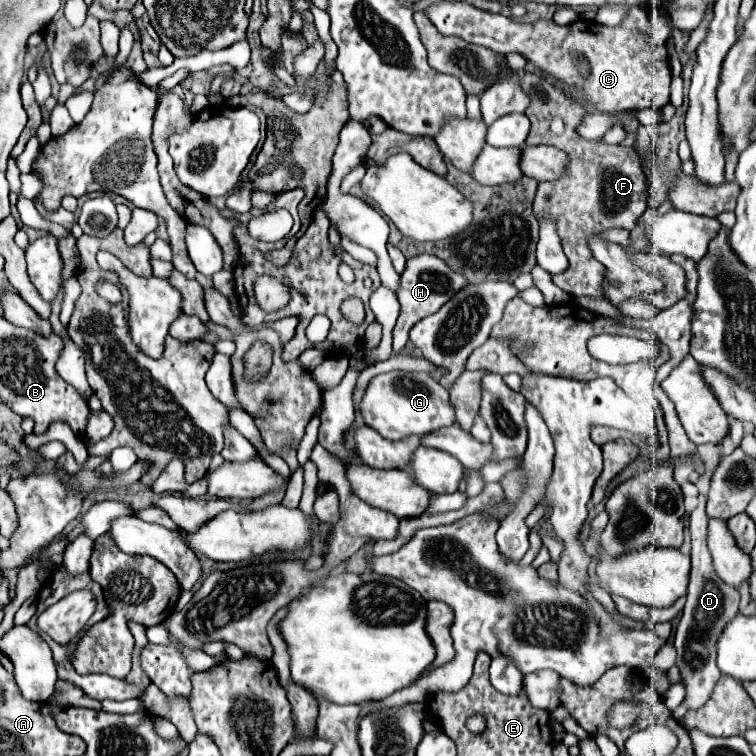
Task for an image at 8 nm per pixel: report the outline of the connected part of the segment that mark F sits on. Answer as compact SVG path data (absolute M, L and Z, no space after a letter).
M518 72L520 86L532 98L532 104L526 116L532 122L526 144L546 144L560 148L568 154L568 172L550 182L538 182L534 214L540 218L542 214L552 216L558 222L558 234L562 240L562 248L570 266L562 274L554 274L552 282L562 288L566 294L580 298L606 298L604 296L604 266L592 264L592 254L588 254L586 238L590 234L610 230L610 228L626 228L632 230L638 218L648 208L648 180L642 170L640 156L634 148L608 146L600 140L588 142L576 134L576 126L584 118L586 110L578 102L574 102L568 94L560 92L546 78L530 72Z

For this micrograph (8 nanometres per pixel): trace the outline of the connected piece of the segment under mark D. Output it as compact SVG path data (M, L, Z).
M700 496L700 504L688 520L688 528L692 536L692 570L690 570L690 584L688 584L688 596L686 596L688 600L674 634L674 646L678 652L676 666L680 668L680 682L686 688L686 696L680 704L682 710L702 708L710 700L710 694L720 678L720 672L716 668L716 640L722 628L726 626L726 622L738 614L738 602L740 602L738 590L730 584L724 584L712 568L712 558L706 548L708 516L704 512L704 504L706 504L706 498Z

